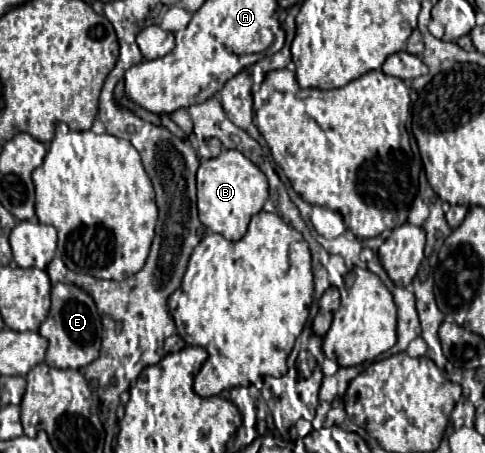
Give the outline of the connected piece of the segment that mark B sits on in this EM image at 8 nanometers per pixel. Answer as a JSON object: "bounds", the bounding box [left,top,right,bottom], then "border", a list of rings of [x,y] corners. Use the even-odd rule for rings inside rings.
{"bounds":[198,149,268,241],"border":[[[224,149],[218,157],[202,161],[198,167],[198,213],[200,221],[214,233],[224,235],[230,241],[238,241],[252,219],[260,213],[268,199],[266,175],[240,151]]]}

